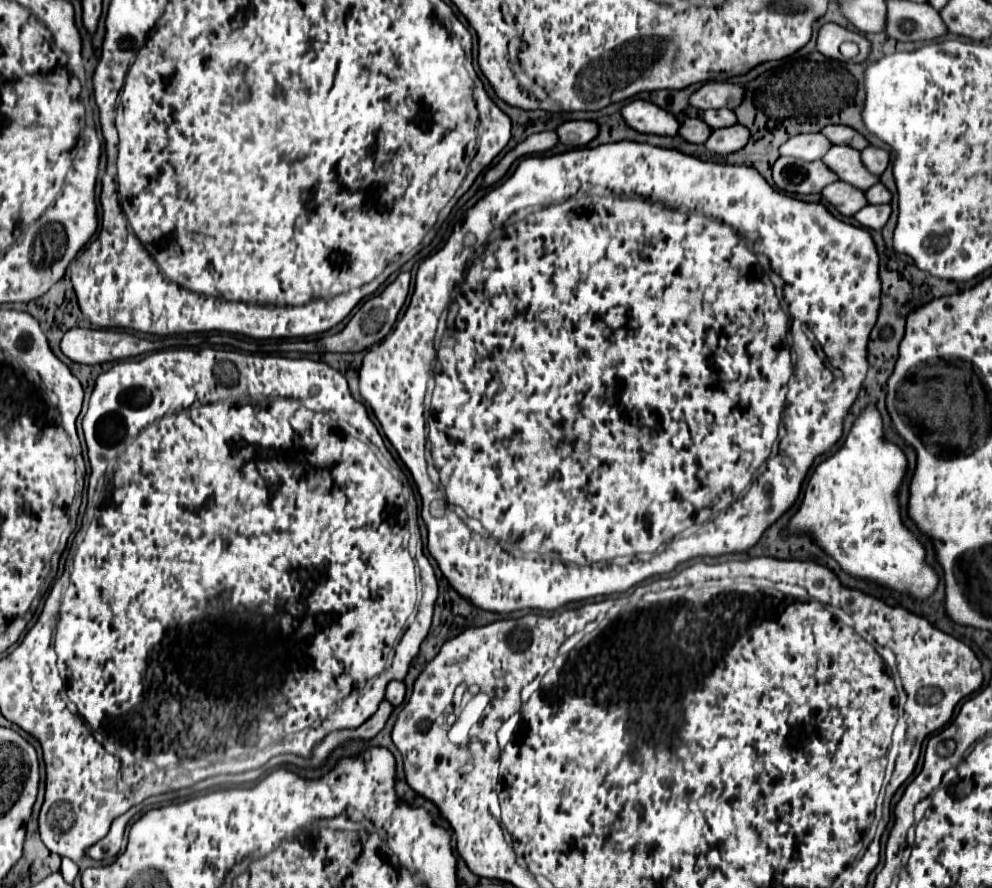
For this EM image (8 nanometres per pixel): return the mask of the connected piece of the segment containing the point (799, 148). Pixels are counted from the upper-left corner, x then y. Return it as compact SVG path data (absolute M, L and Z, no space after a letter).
M820 132L818 134L798 134L782 144L780 154L802 158L804 162L814 162L814 160L820 160L830 148L832 148L830 140Z

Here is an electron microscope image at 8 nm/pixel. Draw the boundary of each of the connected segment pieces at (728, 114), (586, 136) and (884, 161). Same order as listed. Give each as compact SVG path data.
M718 108L718 110L706 110L704 112L704 122L710 124L710 128L726 128L736 124L736 114L728 108Z
M570 120L564 122L556 132L564 146L578 148L578 146L586 146L598 136L598 124L588 120Z
M868 146L866 150L862 150L862 162L864 166L872 172L872 174L882 174L888 164L890 164L890 152L882 150L882 148L874 148L874 146Z

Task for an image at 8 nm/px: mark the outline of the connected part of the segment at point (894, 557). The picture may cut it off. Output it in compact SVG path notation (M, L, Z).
M868 406L862 410L860 418L854 422L846 442L842 448L820 462L810 476L806 498L800 506L800 510L790 520L788 530L782 532L786 538L788 532L810 532L812 538L818 542L818 546L830 554L844 572L860 578L860 580L874 580L878 584L886 584L888 588L902 590L916 600L928 598L938 584L936 572L926 564L926 554L922 544L914 538L914 534L902 524L900 510L898 510L898 492L905 476L907 458L896 444L890 444L884 440L882 432L882 418L874 406Z

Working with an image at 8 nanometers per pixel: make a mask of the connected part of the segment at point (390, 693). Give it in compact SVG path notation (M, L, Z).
M390 682L388 684L388 690L386 690L386 700L392 704L392 706L400 706L404 702L404 696L406 696L406 686L404 682Z

